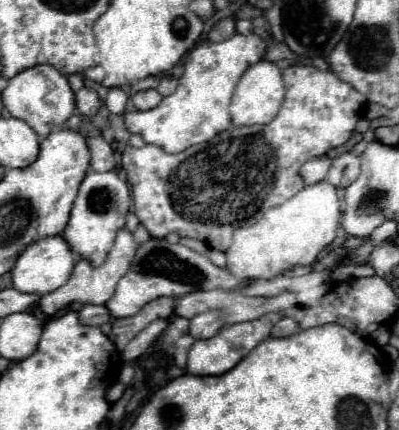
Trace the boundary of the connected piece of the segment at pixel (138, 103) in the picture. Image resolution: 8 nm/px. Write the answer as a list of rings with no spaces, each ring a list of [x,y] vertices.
[[[143,90],[131,96],[131,104],[137,110],[151,110],[161,102],[161,94],[157,90]]]

